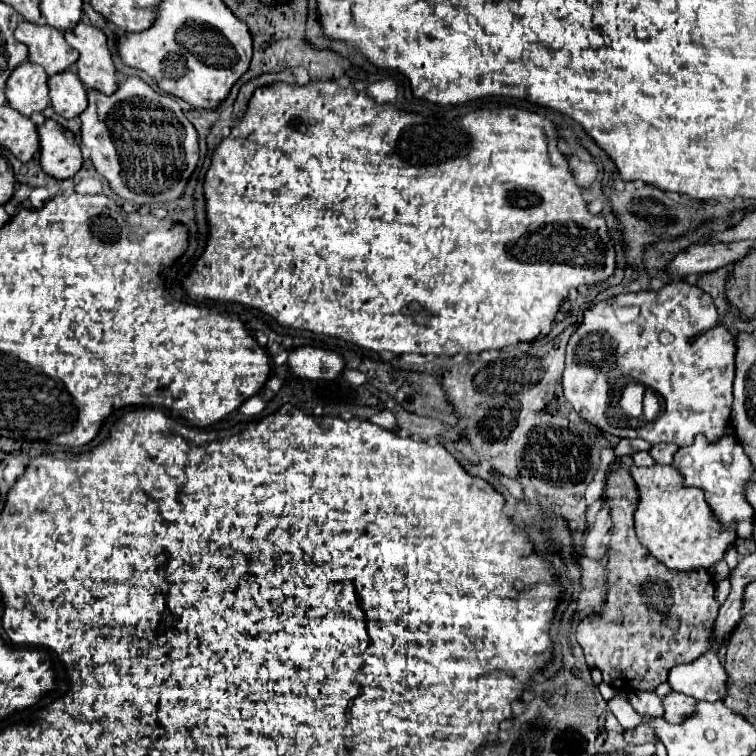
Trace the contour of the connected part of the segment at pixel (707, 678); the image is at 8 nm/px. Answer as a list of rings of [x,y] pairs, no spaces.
[[[710,650],[688,666],[676,666],[668,676],[670,686],[676,692],[692,696],[696,700],[724,700],[728,674],[718,660],[718,652]]]

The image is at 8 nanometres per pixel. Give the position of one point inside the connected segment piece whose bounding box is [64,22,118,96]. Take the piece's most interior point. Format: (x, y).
(95, 67)

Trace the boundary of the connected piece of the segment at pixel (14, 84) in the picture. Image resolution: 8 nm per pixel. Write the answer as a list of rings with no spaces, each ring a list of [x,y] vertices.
[[[32,62],[20,64],[6,82],[6,98],[8,104],[24,116],[50,106],[48,74],[44,68]]]

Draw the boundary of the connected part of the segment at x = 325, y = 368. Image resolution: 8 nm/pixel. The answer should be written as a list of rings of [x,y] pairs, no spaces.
[[[314,346],[292,350],[288,364],[296,376],[304,376],[308,380],[334,380],[346,366],[344,358],[338,352]]]

